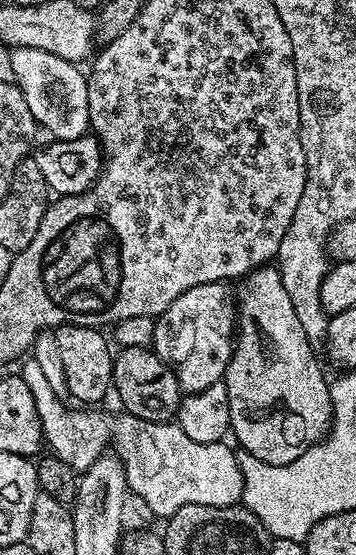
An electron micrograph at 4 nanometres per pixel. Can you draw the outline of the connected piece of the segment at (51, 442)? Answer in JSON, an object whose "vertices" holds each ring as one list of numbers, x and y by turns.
{"vertices":[[33,360,22,363,21,376,25,384,29,386,29,392,33,392,33,404,37,404,37,416,41,420,43,439,45,446,52,455,59,457,76,472,82,472,101,457,101,452,110,440,115,445,114,457,123,465,123,471,127,477,127,485,132,495,136,494,160,520,166,520,189,504,205,504,206,506,233,506,243,497,243,473,239,467,239,454,227,447,226,441,213,444,197,444,197,440,189,440,185,432,174,421,150,422,138,419,126,412,119,414,102,414,99,408,75,408,79,410,67,410,64,399,53,392,47,377,41,372,40,365]]}

